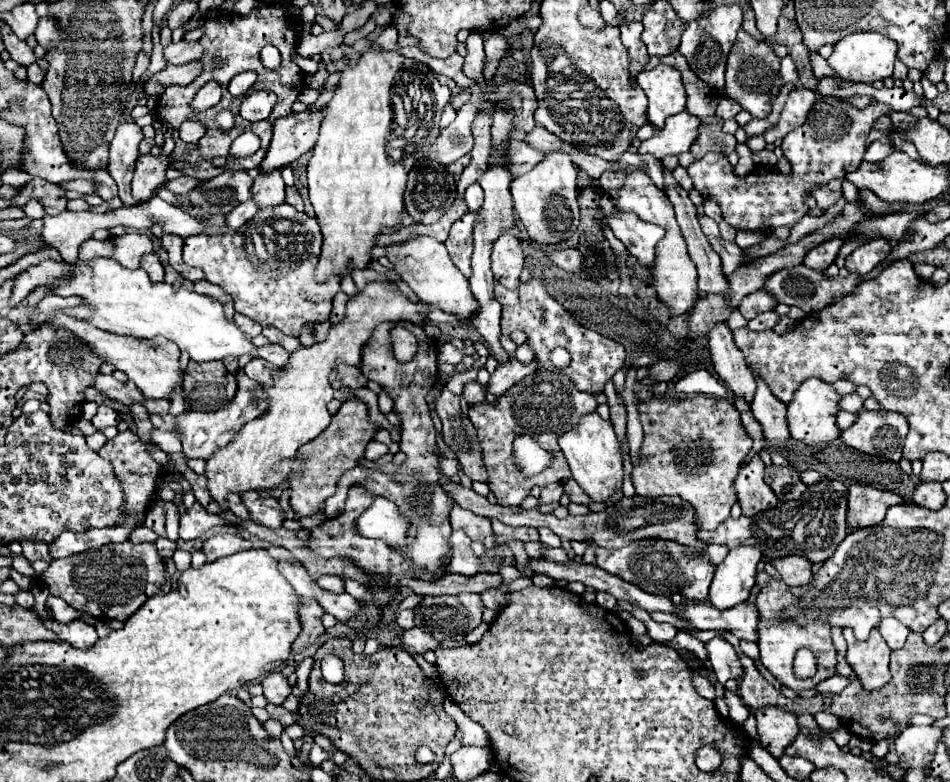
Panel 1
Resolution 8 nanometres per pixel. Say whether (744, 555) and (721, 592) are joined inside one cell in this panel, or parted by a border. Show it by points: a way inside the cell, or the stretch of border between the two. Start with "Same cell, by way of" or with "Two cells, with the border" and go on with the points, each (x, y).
Same cell, by way of (730, 574)

